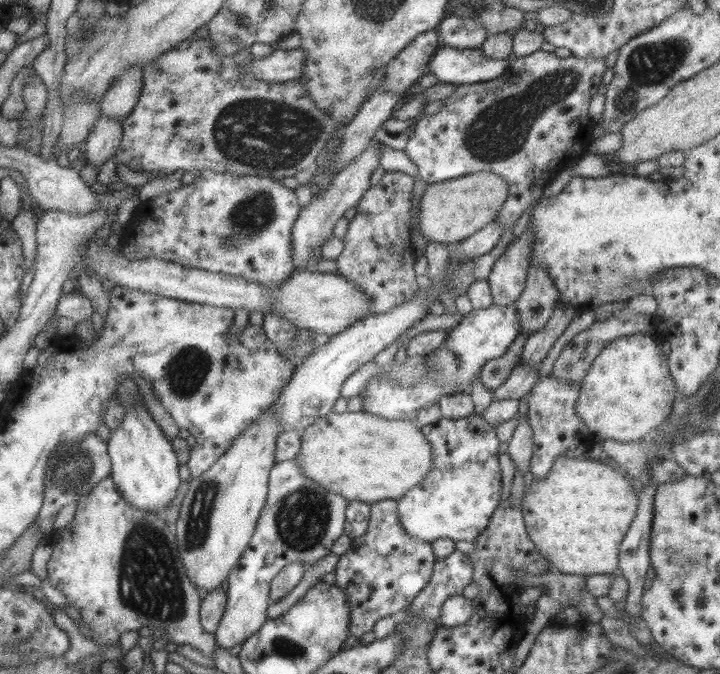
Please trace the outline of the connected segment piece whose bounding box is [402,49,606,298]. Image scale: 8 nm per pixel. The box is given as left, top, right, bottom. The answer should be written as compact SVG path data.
M539 49L527 56L516 57L515 61L509 63L504 74L493 80L455 85L455 90L442 99L443 103L437 112L423 115L416 122L415 130L402 151L410 158L413 166L417 167L420 178L427 185L479 171L493 172L507 181L507 198L493 220L503 223L499 242L489 252L461 264L453 272L451 298L463 296L473 281L489 274L493 263L509 244L513 224L521 213L542 195L543 188L554 175L588 154L587 146L594 140L592 130L595 128L588 113L588 104L591 96L597 94L605 69L605 58L580 59L571 55L560 58L553 52Z

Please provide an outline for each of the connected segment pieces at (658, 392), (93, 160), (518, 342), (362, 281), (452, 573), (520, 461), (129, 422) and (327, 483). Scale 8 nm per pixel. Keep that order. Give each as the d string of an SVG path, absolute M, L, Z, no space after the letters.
M648 334L623 336L611 340L605 345L580 381L579 397L575 404L575 413L579 420L592 432L596 441L605 439L626 443L641 438L667 419L675 401L677 390L668 370L668 356L662 354L654 337Z
M99 115L83 142L85 162L99 168L107 159L114 158L122 137L122 122Z
M519 334L516 340L509 346L506 354L493 358L483 364L480 381L485 389L493 392L497 386L509 377L510 371L519 363L520 353L527 341L528 334Z
M384 172L354 206L355 214L347 224L342 250L335 259L335 273L353 281L369 299L367 316L387 312L417 295L413 273L416 255L409 241L412 190L413 180L409 174Z
M454 550L435 561L427 584L419 591L407 610L423 622L436 622L441 606L450 596L461 595L463 588L471 583L473 567L464 552Z
M525 415L519 417L510 440L506 441L504 446L507 447L507 454L509 454L514 466L520 472L528 471L532 455L532 438L531 427L529 427Z
M132 404L125 409L125 414L106 441L106 450L110 459L115 490L131 507L141 511L157 511L162 513L164 506L175 496L181 480L178 474L178 462L169 443L157 423L151 418L149 411L141 404Z
M363 411L329 412L299 431L299 439L301 448L295 458L299 460L300 472L327 491L341 495L346 501L366 502L369 505L379 500L397 500L415 484L419 484L432 468L431 445L415 421L387 420Z

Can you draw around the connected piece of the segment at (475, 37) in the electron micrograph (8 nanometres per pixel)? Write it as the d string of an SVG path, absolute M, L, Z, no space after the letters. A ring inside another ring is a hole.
M447 13L439 22L437 29L441 45L463 49L479 49L487 36L485 28L473 18Z

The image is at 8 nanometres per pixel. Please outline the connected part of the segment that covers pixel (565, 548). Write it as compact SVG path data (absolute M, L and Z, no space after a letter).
M560 456L545 480L531 479L519 510L531 542L558 572L571 575L617 572L618 548L635 518L637 495L627 479L593 459Z

